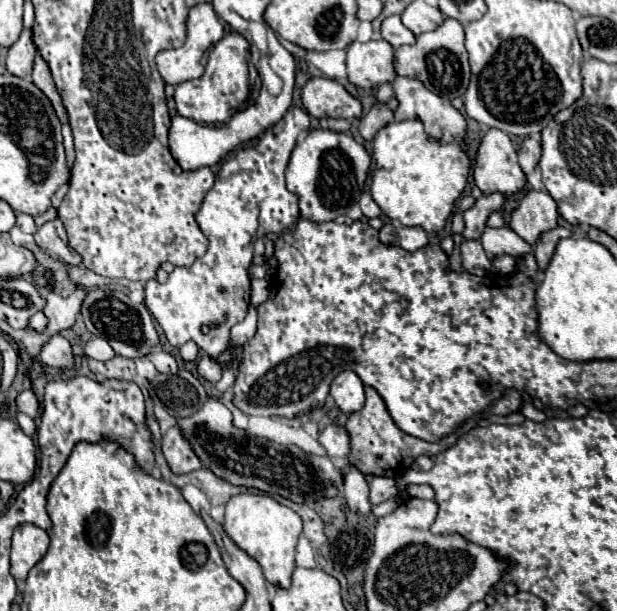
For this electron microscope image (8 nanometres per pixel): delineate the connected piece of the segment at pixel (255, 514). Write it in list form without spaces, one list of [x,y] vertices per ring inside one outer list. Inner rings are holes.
[[[245,492],[231,496],[231,500],[227,502],[223,528],[239,548],[243,548],[251,558],[261,564],[263,574],[269,582],[277,586],[291,584],[291,572],[295,570],[295,546],[303,530],[301,516],[295,510],[279,504],[267,494]]]

